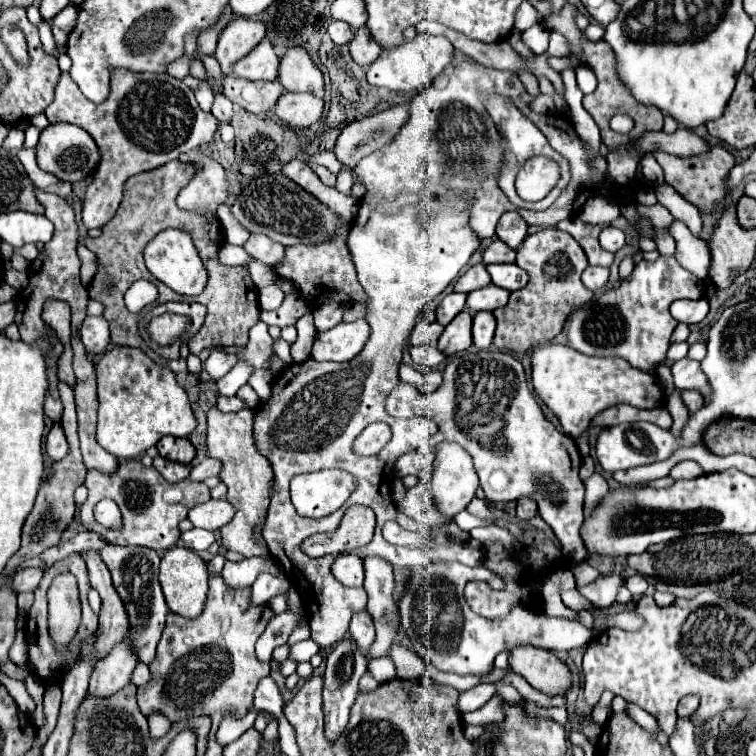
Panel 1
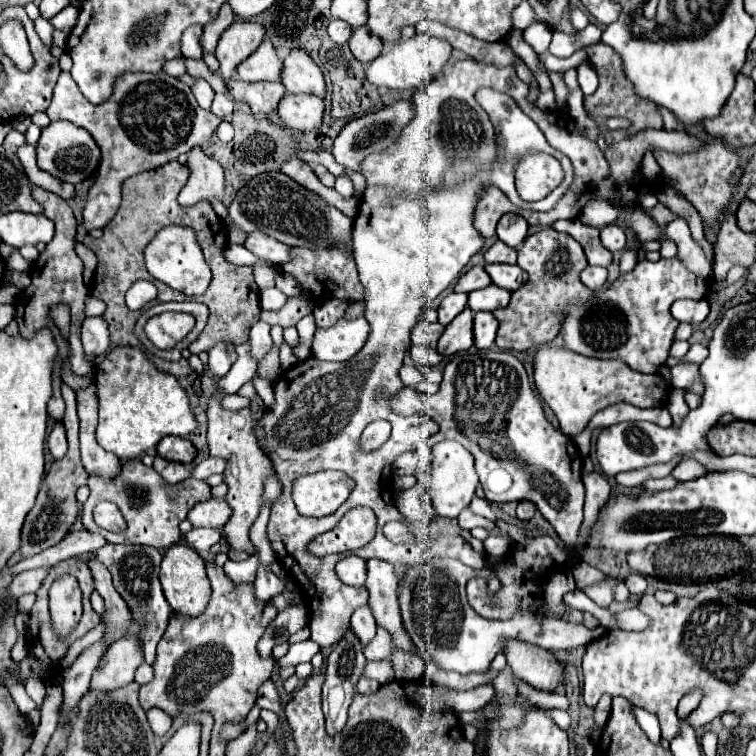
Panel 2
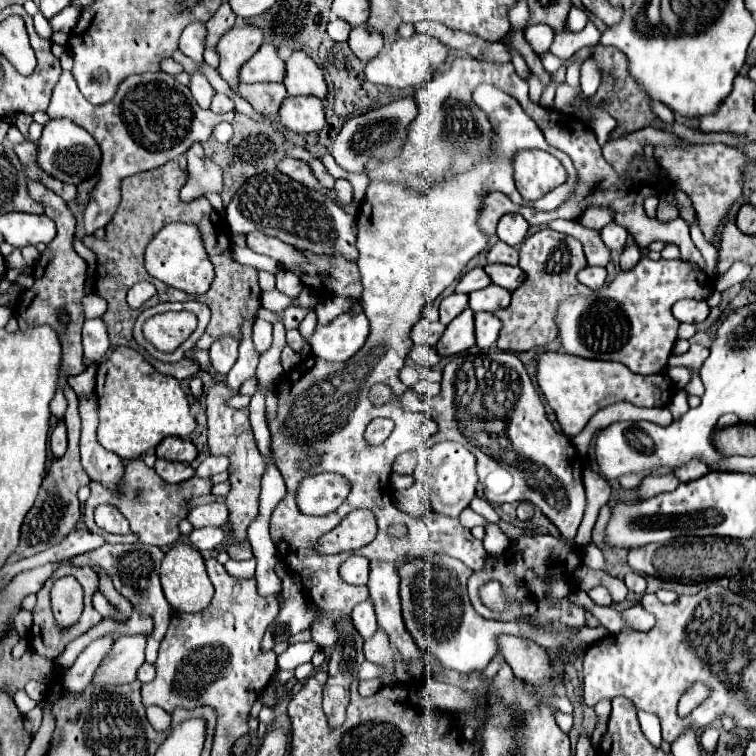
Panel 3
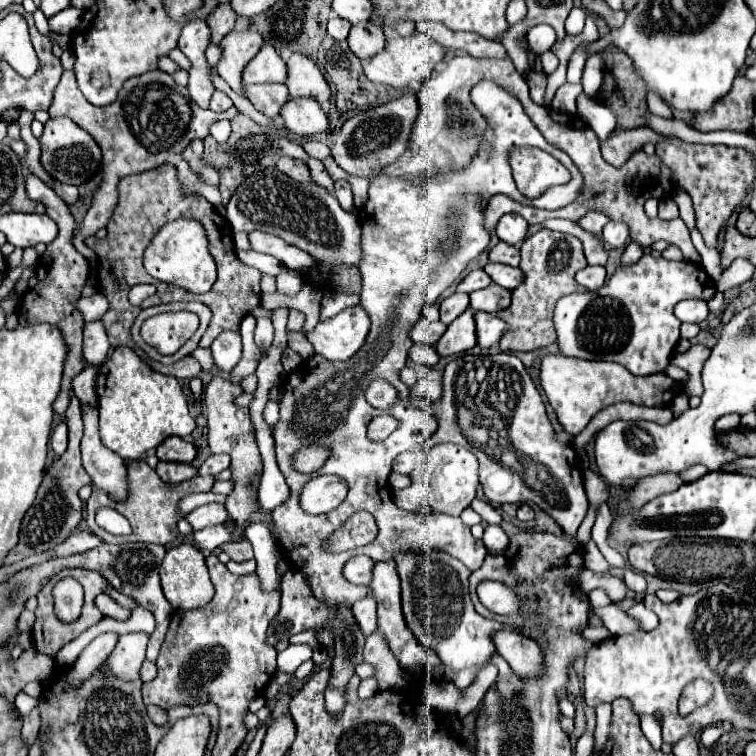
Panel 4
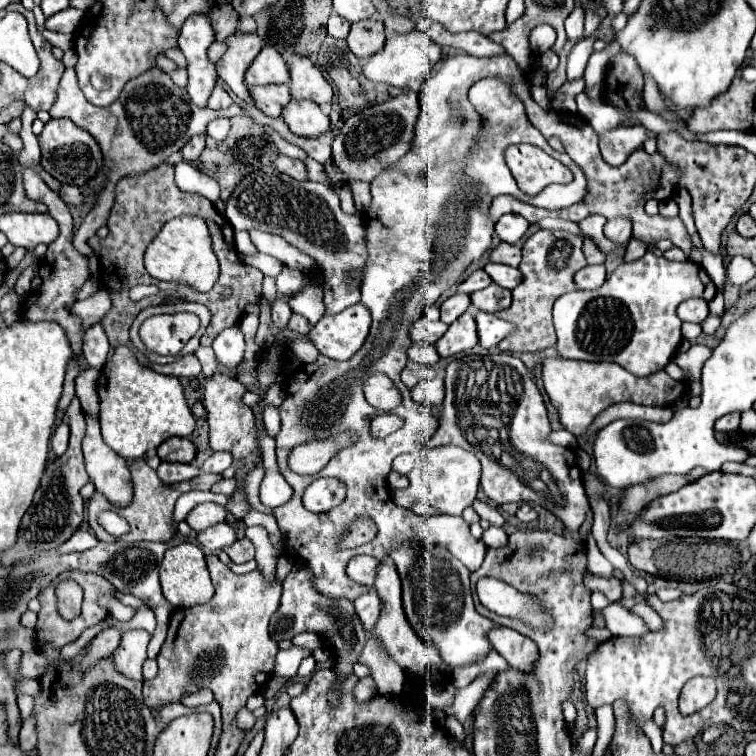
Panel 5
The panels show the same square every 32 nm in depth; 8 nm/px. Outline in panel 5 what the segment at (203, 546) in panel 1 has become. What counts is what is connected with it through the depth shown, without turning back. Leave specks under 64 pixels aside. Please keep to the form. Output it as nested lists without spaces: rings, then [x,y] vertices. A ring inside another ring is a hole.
[[[220,522],[216,526],[210,526],[202,532],[198,532],[196,540],[200,546],[204,546],[208,550],[222,550],[224,546],[230,546],[232,542],[236,542],[236,532],[228,522]]]

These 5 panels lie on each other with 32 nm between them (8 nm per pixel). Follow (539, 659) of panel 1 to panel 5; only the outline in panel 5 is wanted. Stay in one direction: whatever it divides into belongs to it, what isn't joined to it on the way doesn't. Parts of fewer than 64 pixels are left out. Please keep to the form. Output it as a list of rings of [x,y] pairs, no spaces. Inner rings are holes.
[[[496,628],[490,632],[494,650],[506,658],[510,668],[518,672],[534,672],[538,662],[538,646],[512,628]]]

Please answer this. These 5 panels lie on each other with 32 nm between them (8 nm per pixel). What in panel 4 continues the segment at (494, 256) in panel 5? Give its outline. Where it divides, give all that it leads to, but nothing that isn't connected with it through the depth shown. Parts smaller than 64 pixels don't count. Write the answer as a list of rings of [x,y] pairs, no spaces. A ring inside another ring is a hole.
[[[499,241],[488,254],[490,262],[500,262],[508,266],[518,266],[520,262],[520,250],[516,246],[508,246],[506,242]]]

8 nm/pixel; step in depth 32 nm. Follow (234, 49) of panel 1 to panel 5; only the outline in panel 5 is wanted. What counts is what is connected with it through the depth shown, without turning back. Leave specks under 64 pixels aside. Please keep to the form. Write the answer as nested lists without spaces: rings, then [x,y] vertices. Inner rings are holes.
[[[234,32],[224,40],[224,44],[228,46],[228,50],[220,58],[220,70],[216,64],[216,72],[232,88],[234,94],[238,94],[242,100],[252,104],[252,98],[248,96],[248,90],[244,84],[244,72],[248,64],[258,56],[264,42],[256,32],[250,32],[250,34]]]

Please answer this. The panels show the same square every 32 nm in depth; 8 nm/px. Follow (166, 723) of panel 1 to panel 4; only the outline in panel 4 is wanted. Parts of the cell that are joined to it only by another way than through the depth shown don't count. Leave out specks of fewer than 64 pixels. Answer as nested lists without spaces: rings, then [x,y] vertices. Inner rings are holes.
[[[150,705],[146,707],[148,716],[156,726],[164,726],[167,723],[165,711],[159,706]]]

